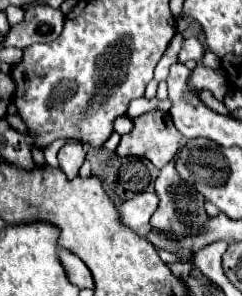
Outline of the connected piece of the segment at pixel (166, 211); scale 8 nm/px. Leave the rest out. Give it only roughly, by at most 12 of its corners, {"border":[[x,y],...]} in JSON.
{"border":[[175,171],[155,179],[159,209],[149,225],[175,241],[211,217],[205,199]]}

